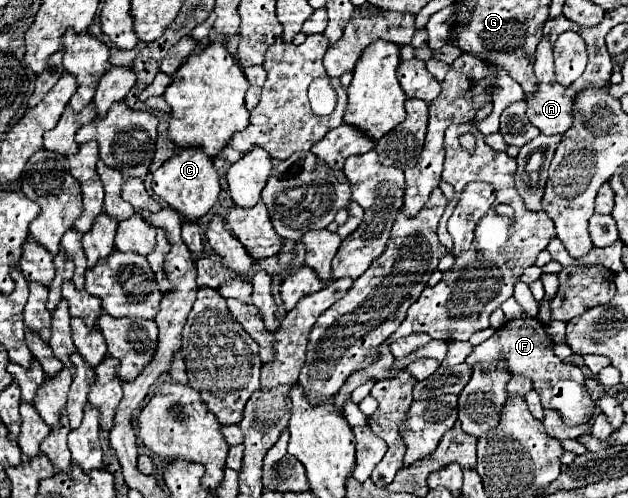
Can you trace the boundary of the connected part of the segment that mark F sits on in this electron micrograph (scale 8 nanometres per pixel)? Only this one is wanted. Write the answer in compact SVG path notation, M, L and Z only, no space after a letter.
M515 319L515 321L507 321L485 343L473 347L473 351L465 359L465 363L469 367L479 365L483 371L487 371L491 365L505 361L509 373L529 377L533 381L533 389L539 393L541 405L545 409L557 409L567 425L587 423L593 415L595 403L591 401L591 397L587 393L583 371L581 371L579 365L563 363L559 357L555 357L553 347L555 347L555 343L543 331L539 321L535 321L535 319Z

